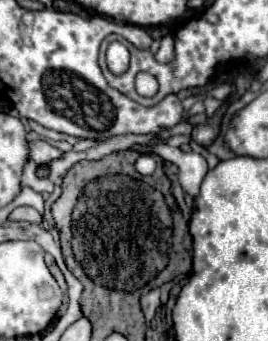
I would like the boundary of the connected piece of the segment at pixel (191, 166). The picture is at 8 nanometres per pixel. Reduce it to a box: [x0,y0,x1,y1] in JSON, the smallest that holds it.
[134,144,208,198]

